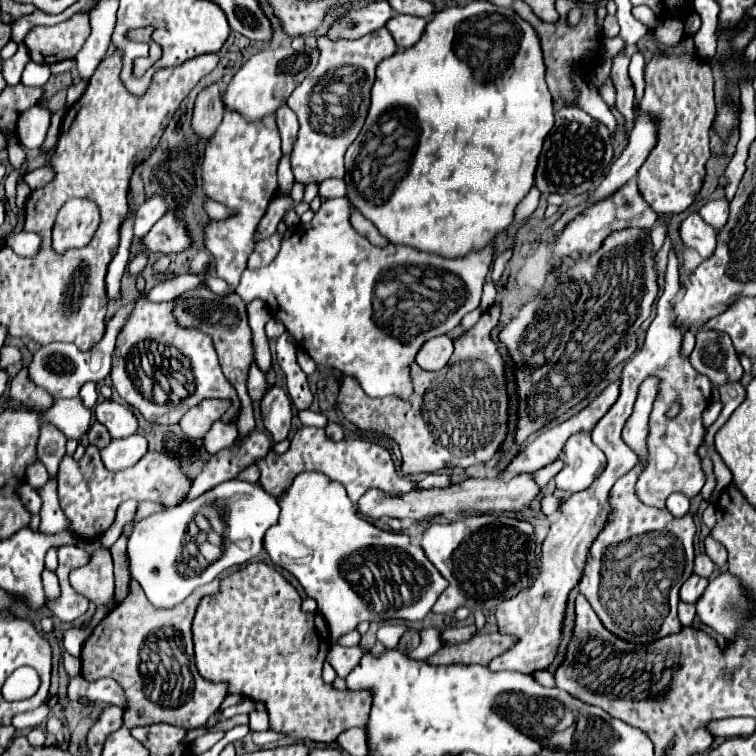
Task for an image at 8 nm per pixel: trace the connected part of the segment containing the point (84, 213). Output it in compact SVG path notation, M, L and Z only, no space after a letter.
M69 199L57 213L53 227L53 249L67 251L71 247L83 247L97 229L99 215L97 205L89 199Z

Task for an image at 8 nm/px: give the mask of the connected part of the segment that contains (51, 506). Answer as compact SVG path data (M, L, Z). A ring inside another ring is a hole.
M53 479L47 481L47 485L39 491L43 499L41 507L41 531L43 533L61 533L69 531L69 519L65 517L59 501L57 501L57 483Z

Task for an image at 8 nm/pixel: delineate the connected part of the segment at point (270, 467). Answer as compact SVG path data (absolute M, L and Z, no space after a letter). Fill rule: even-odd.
M303 427L301 431L297 431L289 451L285 451L283 455L277 455L271 449L263 459L257 459L257 467L261 471L259 483L263 483L263 489L269 491L269 493L285 491L285 487L291 483L293 475L297 475L297 473L319 471L319 473L327 475L329 479L343 483L343 487L347 489L347 495L353 503L357 503L361 499L361 495L371 487L377 487L377 489L389 491L389 493L395 493L395 491L405 493L405 491L411 491L415 485L419 485L423 489L447 487L449 485L449 475L445 475L445 473L431 473L419 483L407 481L405 477L397 475L397 471L393 469L393 459L389 455L389 451L383 449L381 445L361 441L361 439L335 443L335 441L325 437L323 429L317 429L317 427Z

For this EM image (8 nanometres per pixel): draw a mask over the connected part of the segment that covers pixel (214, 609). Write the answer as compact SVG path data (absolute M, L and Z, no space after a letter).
M251 561L221 581L221 591L215 595L215 599L213 599L213 595L203 597L197 607L195 619L193 619L193 641L195 641L195 663L197 663L199 673L205 679L229 681L229 693L241 693L253 701L261 701L267 707L269 725L275 733L283 733L293 739L311 739L311 741L321 743L321 725L317 725L317 713L321 713L321 689L325 689L325 683L321 679L321 667L323 667L323 659L327 653L327 649L325 649L327 647L327 623L317 613L303 613L301 611L299 593L274 566L263 561Z

